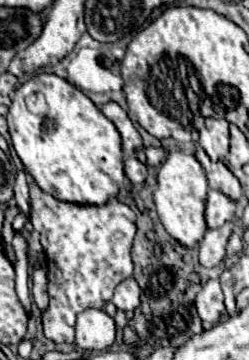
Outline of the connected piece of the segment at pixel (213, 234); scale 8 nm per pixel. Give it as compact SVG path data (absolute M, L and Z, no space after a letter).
M231 222L223 224L221 228L205 232L203 240L199 242L199 262L205 268L213 268L225 258L225 244L227 244L227 238L231 236L231 232L233 232Z

